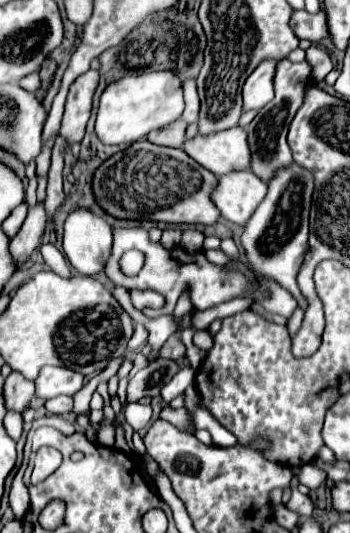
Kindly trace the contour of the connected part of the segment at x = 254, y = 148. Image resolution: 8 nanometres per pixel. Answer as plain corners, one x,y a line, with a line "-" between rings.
286,58
281,60
277,66
277,74
275,74
275,98
267,106
263,106
259,110
259,114
253,118
253,122
247,126
251,158
253,158
251,170
265,182
269,182
273,178
277,168
293,162
291,150
287,144
287,130
289,130
293,116
297,114
297,110
303,104
303,98
305,98
311,78
313,78
313,68
307,60
297,62
297,64
289,62

